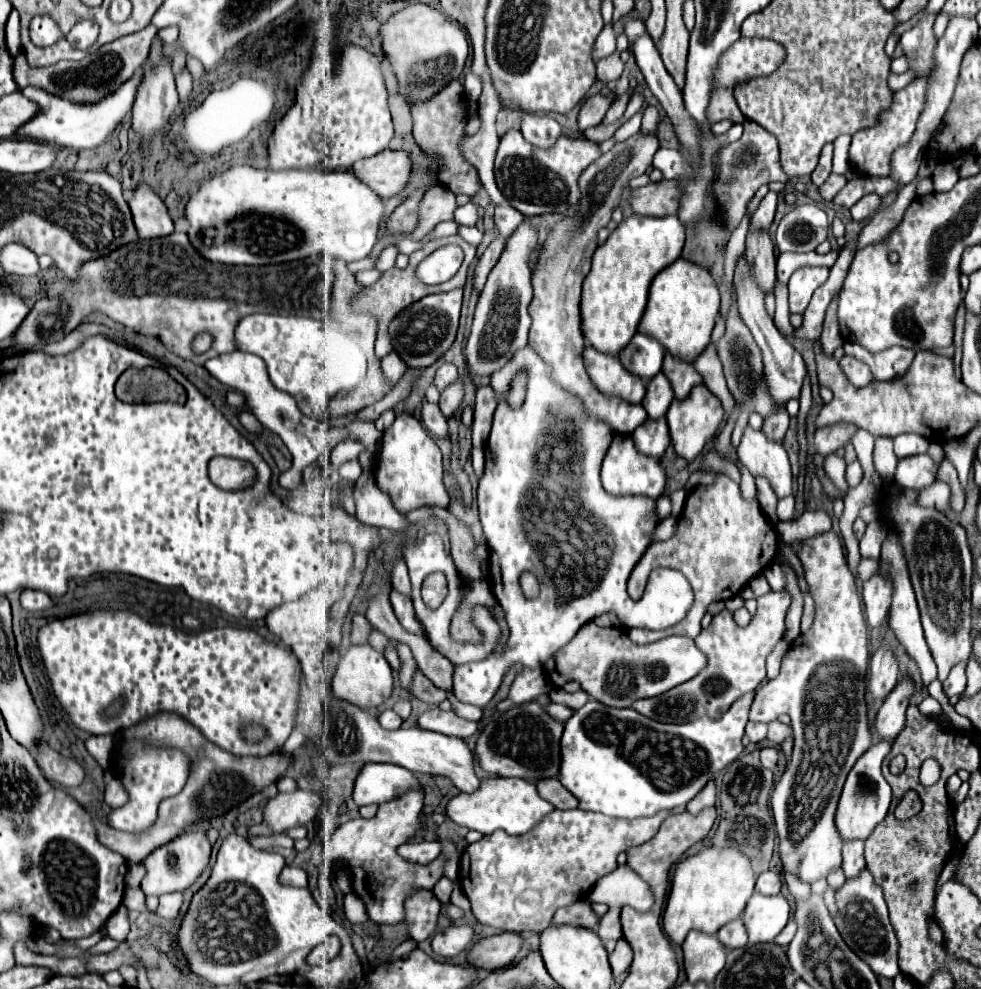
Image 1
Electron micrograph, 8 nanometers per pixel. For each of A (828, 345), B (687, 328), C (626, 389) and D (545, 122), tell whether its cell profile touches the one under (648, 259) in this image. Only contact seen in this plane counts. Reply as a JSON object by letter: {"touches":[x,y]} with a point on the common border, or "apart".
{"A":"apart","B":{"touches":[648,290]},"C":{"touches":[599,350]},"D":"apart"}

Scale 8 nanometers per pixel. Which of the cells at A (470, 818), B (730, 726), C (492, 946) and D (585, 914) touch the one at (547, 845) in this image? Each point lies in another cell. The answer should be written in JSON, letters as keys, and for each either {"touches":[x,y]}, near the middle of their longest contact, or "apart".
{"A":{"touches":[519,834]},"B":{"touches":[621,817]},"C":{"touches":[509,931]},"D":{"touches":[566,906]}}

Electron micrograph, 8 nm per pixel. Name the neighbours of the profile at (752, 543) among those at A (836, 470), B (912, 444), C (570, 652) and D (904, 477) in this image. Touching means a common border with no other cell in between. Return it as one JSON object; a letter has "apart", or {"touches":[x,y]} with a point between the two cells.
{"A":"apart","B":"apart","C":{"touches":[656,640]},"D":"apart"}

